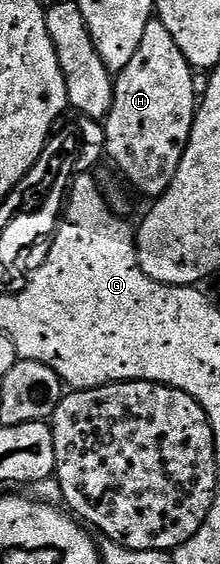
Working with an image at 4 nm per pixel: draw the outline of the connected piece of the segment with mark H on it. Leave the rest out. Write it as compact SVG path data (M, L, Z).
M153 20L145 24L145 36L141 36L141 44L137 44L133 60L129 60L129 64L125 64L125 68L118 71L114 79L115 98L105 119L105 154L108 159L112 158L116 168L149 198L159 197L166 192L169 184L173 184L173 176L177 176L181 156L185 156L197 109L194 76L196 77L193 67L185 60L181 48L177 48L177 40L169 36L169 28L165 28L165 24L158 20Z

